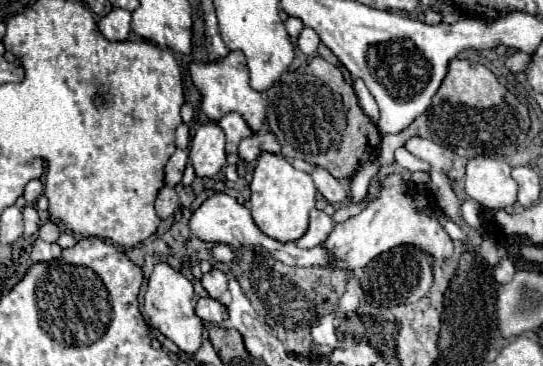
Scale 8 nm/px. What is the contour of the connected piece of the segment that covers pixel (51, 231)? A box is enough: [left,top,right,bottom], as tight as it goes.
[39,222,61,242]

